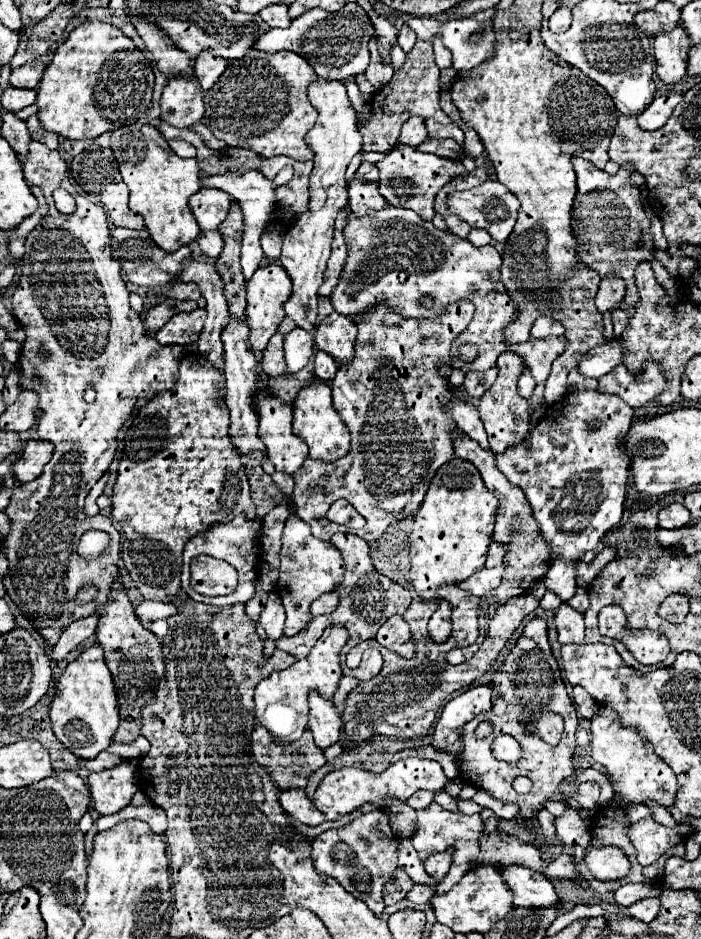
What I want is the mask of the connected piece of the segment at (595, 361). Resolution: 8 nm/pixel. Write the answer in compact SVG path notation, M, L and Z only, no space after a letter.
M620 338L612 342L604 342L602 346L586 352L578 362L578 372L586 378L600 378L608 374L612 368L622 364L622 342Z

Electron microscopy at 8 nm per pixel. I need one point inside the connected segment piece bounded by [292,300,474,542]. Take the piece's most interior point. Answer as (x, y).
(391, 396)

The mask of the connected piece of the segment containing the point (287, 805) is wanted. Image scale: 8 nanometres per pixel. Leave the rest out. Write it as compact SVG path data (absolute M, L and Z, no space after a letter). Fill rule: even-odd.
M290 788L280 792L280 806L284 808L286 814L294 816L306 826L318 826L324 822L324 816L320 816L320 810L314 808L314 804L308 800L304 790L300 788Z

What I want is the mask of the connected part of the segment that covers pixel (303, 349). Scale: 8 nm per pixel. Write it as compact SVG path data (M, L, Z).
M294 328L286 336L284 352L286 352L288 372L302 370L310 362L312 354L314 354L314 336L312 336L312 332L304 332L300 328Z

